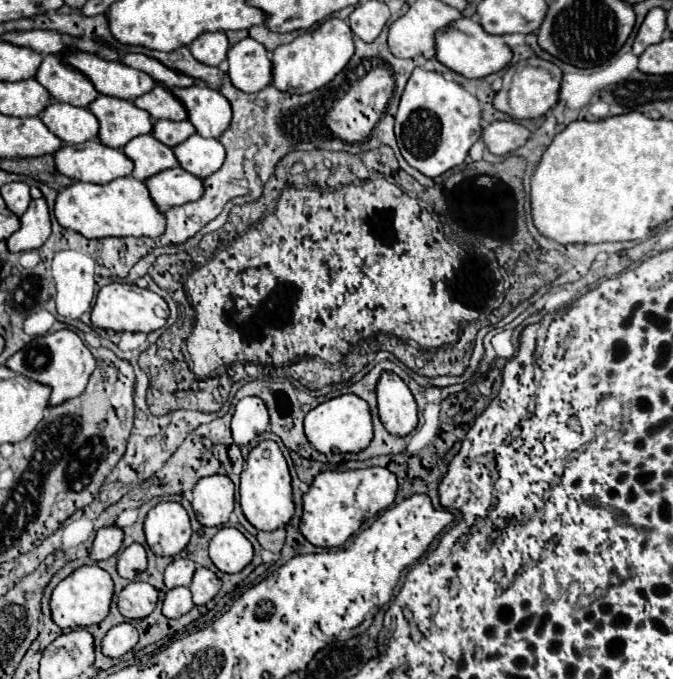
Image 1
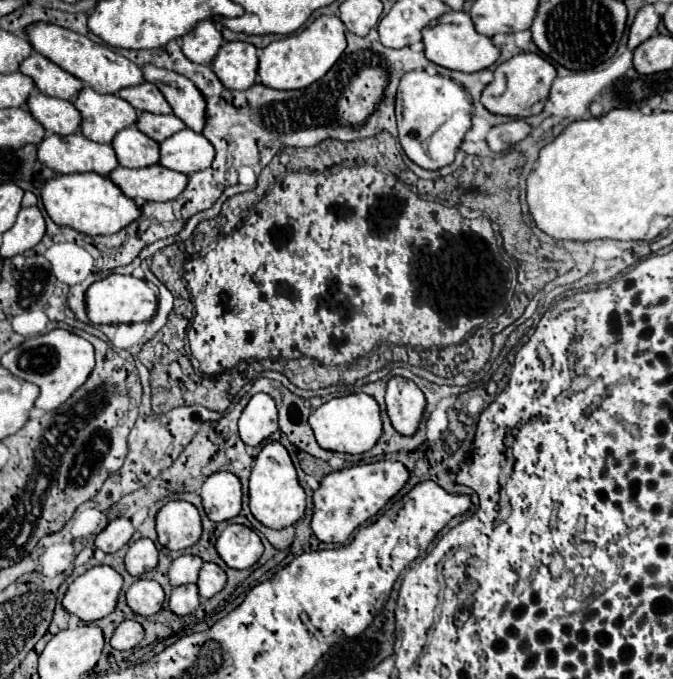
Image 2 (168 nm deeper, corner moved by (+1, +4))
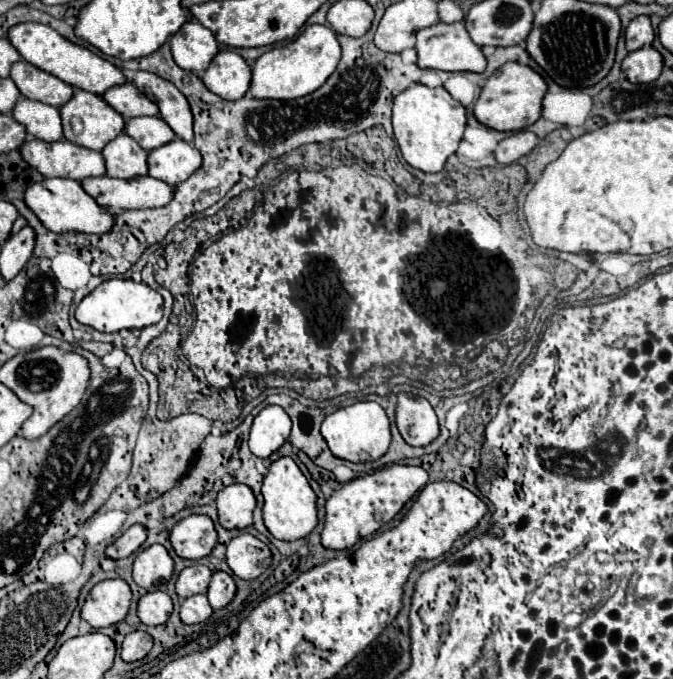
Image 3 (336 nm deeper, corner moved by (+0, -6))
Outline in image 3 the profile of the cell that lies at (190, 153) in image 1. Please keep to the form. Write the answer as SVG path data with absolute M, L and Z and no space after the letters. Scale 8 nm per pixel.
M175 138L169 144L151 150L147 162L149 176L163 180L169 186L177 186L201 168L203 156L193 144Z

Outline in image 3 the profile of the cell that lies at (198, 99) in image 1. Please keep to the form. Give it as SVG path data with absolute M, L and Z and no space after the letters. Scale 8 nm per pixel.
M135 72L133 84L159 106L161 118L171 126L171 130L179 138L183 138L185 142L193 142L191 106L175 84L151 72Z

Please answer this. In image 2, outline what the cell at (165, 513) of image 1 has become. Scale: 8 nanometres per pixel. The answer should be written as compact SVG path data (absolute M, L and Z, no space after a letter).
M184 500L168 502L156 516L156 530L160 544L168 550L190 548L202 534L200 512Z

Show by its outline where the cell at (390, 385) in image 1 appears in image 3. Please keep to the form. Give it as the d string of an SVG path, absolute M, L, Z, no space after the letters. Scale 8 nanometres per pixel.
M397 394L395 424L403 440L411 446L427 446L439 436L439 424L433 406L419 396Z

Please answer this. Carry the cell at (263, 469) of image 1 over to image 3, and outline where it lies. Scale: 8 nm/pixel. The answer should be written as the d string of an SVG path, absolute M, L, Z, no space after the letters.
M289 456L277 458L269 466L269 470L263 478L261 494L263 494L263 522L273 538L277 538L277 540L305 538L317 526L315 492L311 490L309 482L303 476L303 472L299 470L299 466Z

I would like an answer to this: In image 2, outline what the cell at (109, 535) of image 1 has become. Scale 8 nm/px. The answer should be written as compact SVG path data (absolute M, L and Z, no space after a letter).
M116 518L96 536L94 544L102 552L118 552L122 546L130 542L132 534L134 534L134 526L130 518Z

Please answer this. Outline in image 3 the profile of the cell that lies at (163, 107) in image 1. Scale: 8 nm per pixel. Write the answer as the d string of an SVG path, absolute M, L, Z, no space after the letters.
M135 84L115 86L103 94L103 100L113 106L125 120L135 116L159 116L157 104L141 94Z

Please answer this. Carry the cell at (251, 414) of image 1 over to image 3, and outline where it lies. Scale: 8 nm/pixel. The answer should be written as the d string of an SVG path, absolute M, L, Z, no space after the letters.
M265 406L253 420L249 450L257 458L269 458L289 438L291 420L279 406Z

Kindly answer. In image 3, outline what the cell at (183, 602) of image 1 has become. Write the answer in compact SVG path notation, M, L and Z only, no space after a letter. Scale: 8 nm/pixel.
M195 594L195 596L185 598L181 604L181 610L179 610L179 618L183 624L205 622L211 614L213 614L213 608L209 606L205 594Z

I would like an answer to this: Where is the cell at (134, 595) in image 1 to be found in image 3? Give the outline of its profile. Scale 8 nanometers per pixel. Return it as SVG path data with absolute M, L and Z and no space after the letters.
M151 590L139 598L137 614L139 614L141 622L147 626L159 626L159 624L167 622L171 612L173 612L173 602L161 590Z

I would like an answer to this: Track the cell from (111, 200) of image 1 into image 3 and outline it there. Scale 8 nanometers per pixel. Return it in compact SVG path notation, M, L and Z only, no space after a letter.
M45 178L39 184L33 184L25 192L27 206L37 214L43 226L51 232L83 232L83 234L109 234L115 226L115 216L99 206L77 180L69 178Z

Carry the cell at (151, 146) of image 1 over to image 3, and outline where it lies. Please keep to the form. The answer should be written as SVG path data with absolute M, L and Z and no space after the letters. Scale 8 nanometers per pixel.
M119 134L103 148L103 158L107 164L107 176L111 178L137 178L145 176L149 170L147 152L127 134Z

